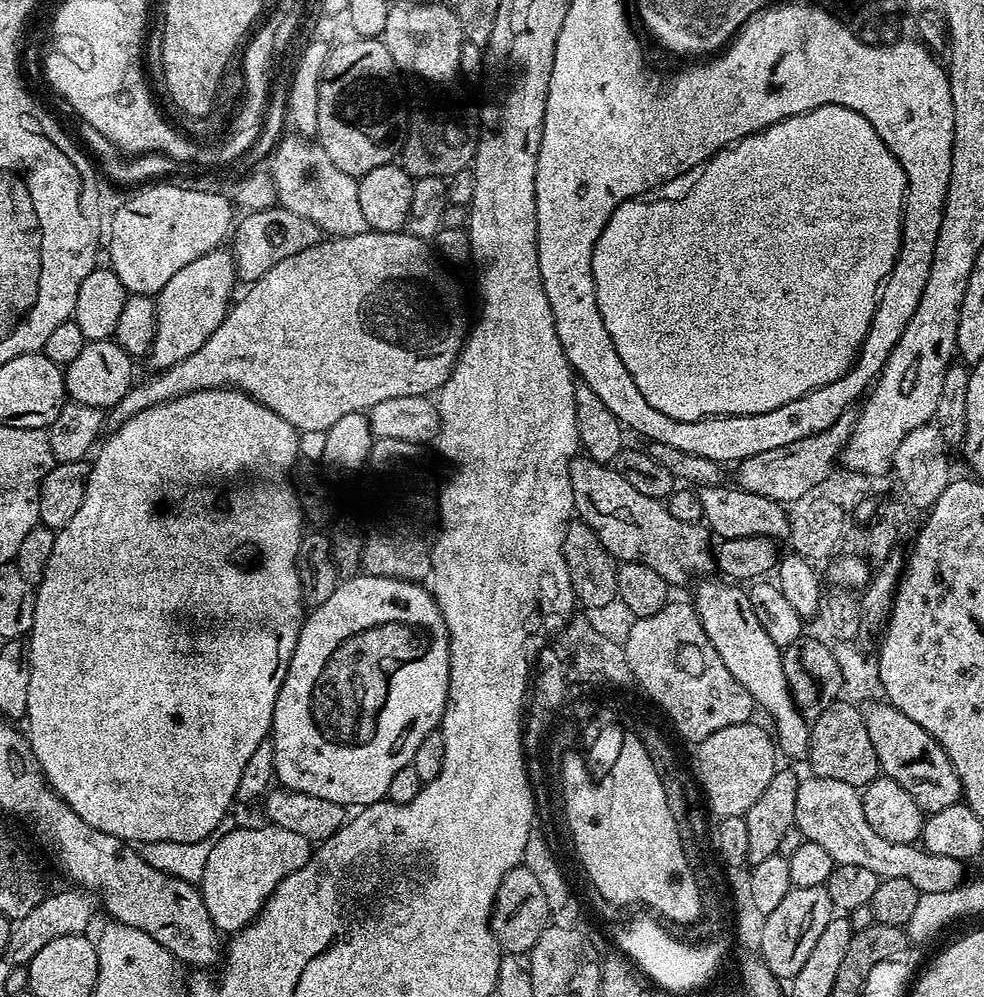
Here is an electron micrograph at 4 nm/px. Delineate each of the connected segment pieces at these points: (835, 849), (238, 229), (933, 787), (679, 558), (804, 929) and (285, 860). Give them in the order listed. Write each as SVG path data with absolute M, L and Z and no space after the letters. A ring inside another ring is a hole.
M809 775L801 779L796 799L796 827L806 840L818 842L830 853L833 865L862 866L874 870L881 880L907 878L918 890L938 894L942 890L954 890L965 883L965 861L942 858L942 854L930 854L916 844L890 842L866 822L862 810L861 793L846 782L834 782L834 778Z
M275 206L272 208L249 211L239 217L230 240L232 259L236 261L236 274L241 281L251 282L262 278L270 266L278 266L282 258L290 258L302 250L310 250L310 246L319 244L322 233L310 218L301 218L290 210Z
M887 702L867 703L863 705L866 734L870 734L870 742L874 742L874 750L878 754L881 773L889 776L914 802L921 812L931 814L938 810L946 810L946 806L961 803L962 793L960 779L952 769L946 750L918 722L906 718L892 704Z
M577 455L570 466L570 486L574 490L575 515L583 520L620 562L650 566L666 578L670 586L684 584L691 576L703 577L714 568L714 552L708 548L710 533L703 523L682 522L670 514L667 503L638 494L615 467Z
M792 887L775 910L770 910L770 914L763 917L759 959L764 961L764 965L776 975L777 980L791 981L792 977L798 974L798 970L802 970L806 957L810 955L810 950L814 950L822 930L826 930L826 922L830 922L833 915L834 909L827 887Z
M264 822L261 828L237 826L223 834L214 839L214 850L206 858L198 887L217 932L235 934L260 913L282 878L306 866L314 848L302 834L282 830L282 826L271 822Z

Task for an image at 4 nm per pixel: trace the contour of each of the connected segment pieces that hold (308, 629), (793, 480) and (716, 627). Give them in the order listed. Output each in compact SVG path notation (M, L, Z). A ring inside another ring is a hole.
M357 574L341 579L339 586L322 602L322 606L311 609L305 615L304 624L298 634L298 642L294 654L290 658L290 666L286 670L286 678L282 682L282 690L278 690L278 702L274 702L274 718L270 739L274 746L275 779L279 787L289 792L314 794L314 798L327 798L329 802L338 802L345 806L363 806L377 804L385 799L390 790L390 781L398 770L409 767L414 758L414 750L422 743L426 734L437 731L440 719L444 717L444 707L448 705L448 687L450 686L450 642L448 627L436 598L423 583L414 580L399 580L389 576L369 576Z
M846 411L842 414L842 418L838 418L838 422L834 422L834 426L822 430L822 434L810 434L810 438L798 438L798 442L789 442L786 446L765 450L762 454L754 454L739 461L735 465L735 487L750 494L762 494L762 498L774 498L785 506L792 506L795 500L803 501L805 497L819 489L816 487L831 474L832 467L843 457L853 423L853 413Z
M704 578L697 583L701 584L696 588L694 599L694 607L700 615L702 630L706 630L706 638L710 638L714 650L718 650L718 658L726 662L726 670L730 670L730 674L734 674L734 678L746 686L753 705L772 719L777 749L783 755L785 752L803 761L808 754L810 724L788 689L781 648L770 642L770 634L762 630L762 622L758 622L758 614L754 614L754 606L750 606L748 593L739 583L724 578L708 579L712 578Z

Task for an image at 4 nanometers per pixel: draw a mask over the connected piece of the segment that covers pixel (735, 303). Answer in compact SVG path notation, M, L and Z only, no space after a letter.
M827 104L826 106L818 106L809 112L803 112L797 116L774 122L760 132L755 132L746 138L737 140L735 144L727 148L721 148L719 152L715 152L702 165L698 175L700 177L693 182L692 189L685 196L678 197L677 200L637 198L622 202L614 210L614 214L610 214L602 234L594 246L592 273L594 274L594 286L598 298L598 310L602 314L602 322L606 322L606 330L614 342L614 350L618 350L618 358L622 358L626 370L630 370L630 378L634 378L634 386L638 386L642 398L646 398L646 402L650 402L650 406L654 406L654 410L662 410L662 414L666 414L666 418L674 418L682 422L694 422L695 420L703 420L706 416L766 414L766 410L786 406L786 402L802 398L807 392L812 392L815 388L821 388L838 378L842 378L842 374L846 374L846 370L850 370L856 362L856 356L866 338L866 330L870 330L870 322L874 318L874 310L876 309L881 287L884 281L887 280L888 275L892 273L892 267L898 258L900 235L904 229L904 195L908 193L908 179L898 162L898 158L894 158L894 154L886 146L886 142L882 142L876 127L866 117L841 104Z

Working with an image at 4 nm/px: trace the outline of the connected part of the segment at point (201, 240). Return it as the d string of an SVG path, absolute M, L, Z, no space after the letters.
M152 182L133 191L133 196L112 216L112 241L106 244L107 263L112 272L118 274L118 282L122 282L122 286L133 296L155 297L162 286L166 286L166 282L182 270L182 266L221 247L234 228L234 204L227 195L224 197L220 192L203 192L200 188L179 188L176 184L166 183L170 182Z

